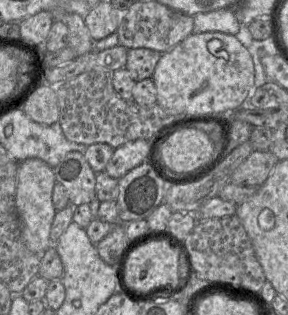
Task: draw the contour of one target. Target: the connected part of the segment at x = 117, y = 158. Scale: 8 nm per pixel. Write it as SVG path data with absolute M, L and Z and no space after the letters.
M137 139L114 149L104 172L119 180L135 167L146 161L150 148L149 139Z

